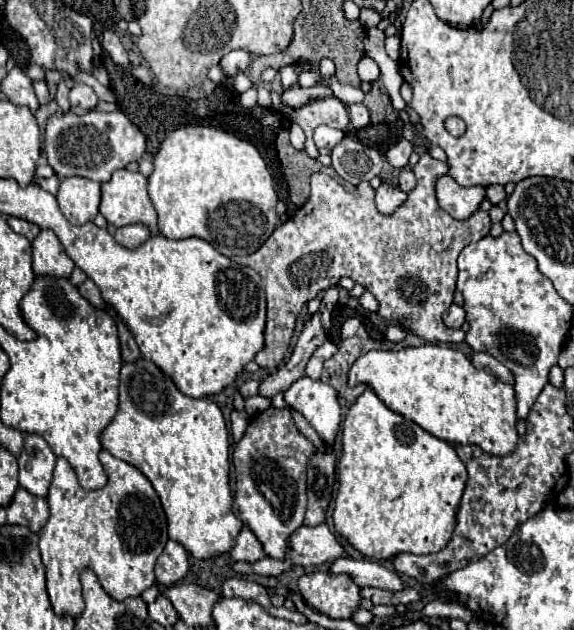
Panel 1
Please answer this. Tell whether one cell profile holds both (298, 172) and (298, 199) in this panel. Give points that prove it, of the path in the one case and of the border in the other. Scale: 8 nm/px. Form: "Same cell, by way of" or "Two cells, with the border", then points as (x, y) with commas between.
Same cell, by way of (298, 186)

